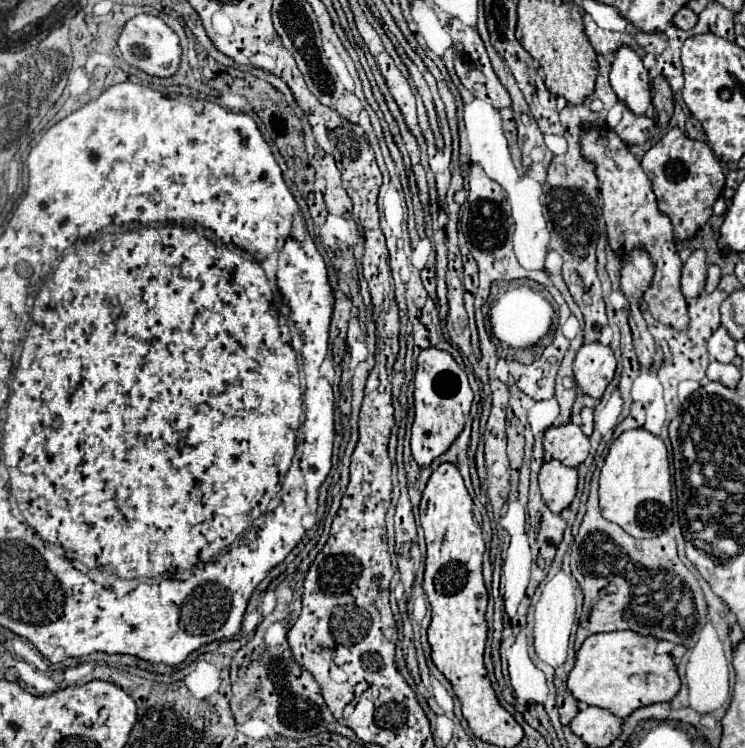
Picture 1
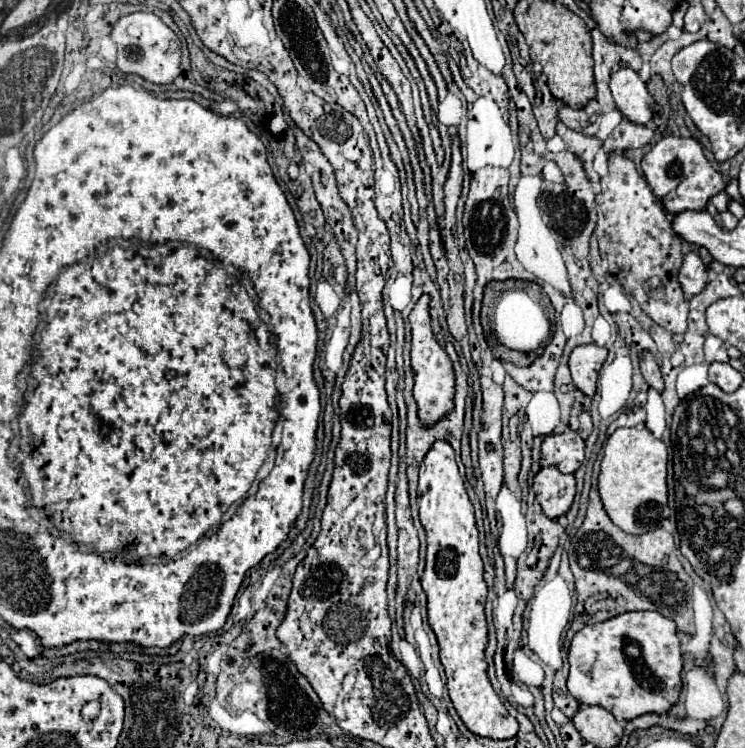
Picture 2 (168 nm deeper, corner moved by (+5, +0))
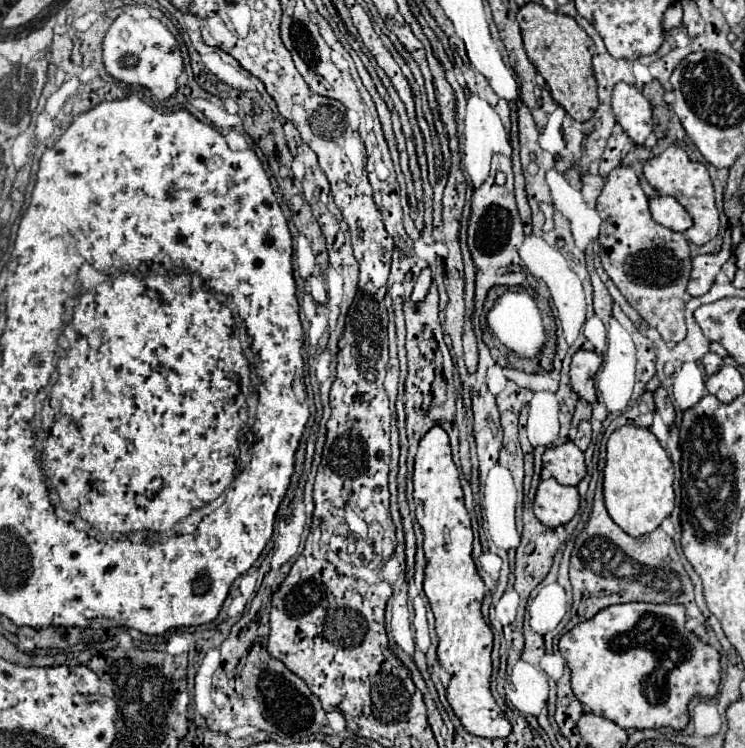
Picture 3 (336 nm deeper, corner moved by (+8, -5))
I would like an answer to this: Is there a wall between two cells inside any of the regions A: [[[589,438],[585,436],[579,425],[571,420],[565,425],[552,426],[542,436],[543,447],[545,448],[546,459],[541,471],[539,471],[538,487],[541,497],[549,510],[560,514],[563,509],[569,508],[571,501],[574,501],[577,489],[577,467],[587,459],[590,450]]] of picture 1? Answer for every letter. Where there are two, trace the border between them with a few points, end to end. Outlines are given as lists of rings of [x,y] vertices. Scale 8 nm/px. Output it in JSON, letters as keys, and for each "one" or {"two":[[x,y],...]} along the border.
{"A":{"two":[[547,458],[558,459],[564,464],[575,468]]}}

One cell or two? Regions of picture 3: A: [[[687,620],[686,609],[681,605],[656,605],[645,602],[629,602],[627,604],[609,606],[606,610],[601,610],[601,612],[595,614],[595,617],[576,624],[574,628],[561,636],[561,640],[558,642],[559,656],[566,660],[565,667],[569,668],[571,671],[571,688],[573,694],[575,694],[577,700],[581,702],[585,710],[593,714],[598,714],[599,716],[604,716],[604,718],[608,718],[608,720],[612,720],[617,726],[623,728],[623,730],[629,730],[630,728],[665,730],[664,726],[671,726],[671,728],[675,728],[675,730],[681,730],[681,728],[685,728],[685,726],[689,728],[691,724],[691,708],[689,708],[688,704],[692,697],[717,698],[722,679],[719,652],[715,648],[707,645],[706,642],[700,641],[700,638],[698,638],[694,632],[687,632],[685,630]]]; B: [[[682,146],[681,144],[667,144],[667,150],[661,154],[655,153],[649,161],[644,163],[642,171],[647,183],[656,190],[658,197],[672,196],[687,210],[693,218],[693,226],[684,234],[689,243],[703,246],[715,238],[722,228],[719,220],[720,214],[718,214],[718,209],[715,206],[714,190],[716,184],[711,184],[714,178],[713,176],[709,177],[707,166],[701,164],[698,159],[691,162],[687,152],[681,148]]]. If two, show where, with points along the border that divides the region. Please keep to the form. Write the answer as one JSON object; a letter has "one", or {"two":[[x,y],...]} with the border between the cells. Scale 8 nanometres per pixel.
{"A":"one","B":"one"}

